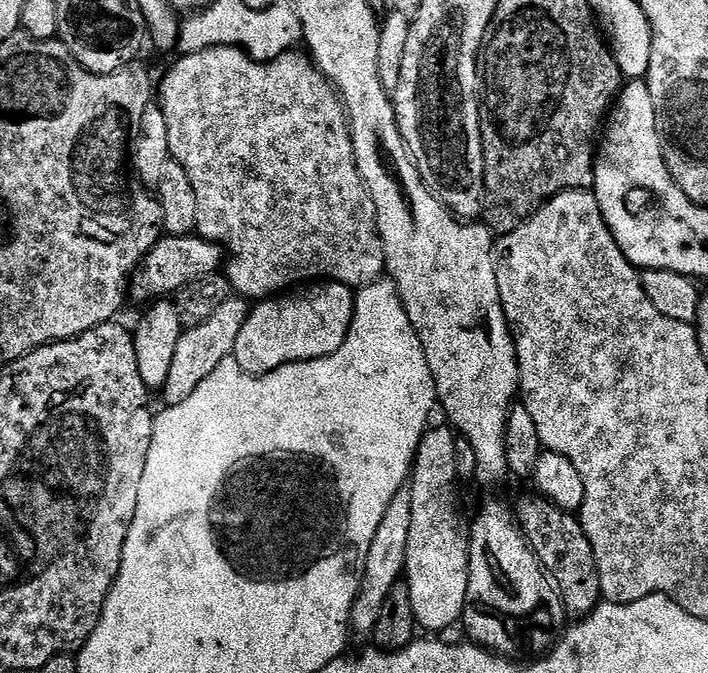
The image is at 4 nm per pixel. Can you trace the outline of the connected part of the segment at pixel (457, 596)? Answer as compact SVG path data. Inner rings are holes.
M429 427L416 451L414 467L410 473L410 487L414 502L410 522L410 542L406 542L406 583L410 590L410 606L414 606L414 618L428 634L444 634L451 624L459 625L464 614L468 593L468 541L470 528L464 524L460 513L460 496L456 493L458 480L458 436L451 427Z

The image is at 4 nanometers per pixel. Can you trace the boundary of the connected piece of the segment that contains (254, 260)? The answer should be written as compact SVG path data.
M226 44L217 48L203 48L200 52L181 55L181 60L165 74L164 81L161 84L159 81L158 84L158 103L162 114L166 114L166 126L170 126L172 158L184 167L186 174L190 174L190 182L194 182L194 194L198 194L196 226L199 235L205 240L223 244L231 255L232 252L236 255L236 264L229 263L226 268L228 283L235 295L252 302L275 298L305 282L333 280L350 289L359 290L381 279L386 272L384 243L378 230L374 202L356 165L352 129L348 114L344 111L344 102L336 85L320 72L311 55L301 52L283 52L277 60L261 62L241 48L230 48Z

